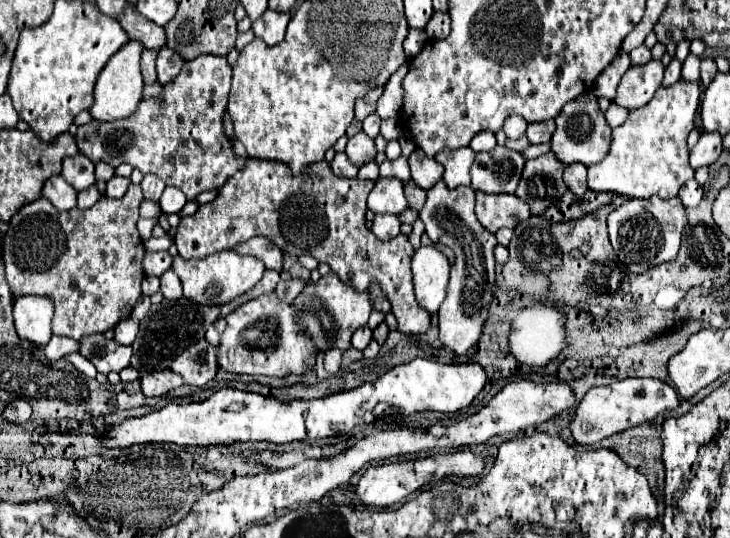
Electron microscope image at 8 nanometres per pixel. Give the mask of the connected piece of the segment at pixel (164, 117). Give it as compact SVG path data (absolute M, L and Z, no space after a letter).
M201 55L193 61L185 61L181 73L163 87L161 99L141 99L137 111L129 115L129 119L117 119L107 123L89 121L77 127L75 133L77 147L93 163L105 161L111 167L117 167L121 163L131 163L141 173L153 173L167 185L181 189L187 195L187 199L195 199L203 191L223 187L229 177L233 177L237 171L241 171L241 167L245 167L245 161L239 161L235 157L233 143L223 131L223 115L227 107L229 89L231 89L231 67L225 57Z

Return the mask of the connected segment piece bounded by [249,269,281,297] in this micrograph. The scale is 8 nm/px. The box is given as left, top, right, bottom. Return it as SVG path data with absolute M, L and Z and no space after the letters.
M267 269L265 275L263 275L263 279L261 279L261 283L257 283L257 287L253 287L253 293L249 293L249 295L259 297L259 295L263 295L263 293L271 293L271 291L277 287L279 279L281 279L281 273Z

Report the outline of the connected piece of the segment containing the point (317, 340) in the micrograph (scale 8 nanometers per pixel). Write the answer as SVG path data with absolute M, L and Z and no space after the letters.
M333 271L327 275L321 275L319 281L311 283L297 299L295 299L297 315L301 317L305 329L313 335L313 343L319 351L327 351L331 347L349 349L351 347L351 335L355 329L367 325L367 319L373 311L371 307L371 295L369 291L357 291L345 281L337 279Z

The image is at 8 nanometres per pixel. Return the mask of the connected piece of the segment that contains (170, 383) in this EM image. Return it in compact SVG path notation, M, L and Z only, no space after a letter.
M171 369L165 371L157 371L153 375L143 375L141 377L141 387L143 387L143 395L145 397L159 397L169 393L171 389L177 389L183 385L183 379L173 373Z

